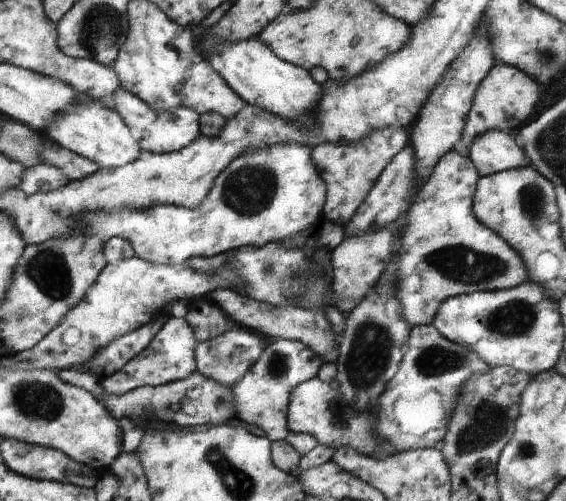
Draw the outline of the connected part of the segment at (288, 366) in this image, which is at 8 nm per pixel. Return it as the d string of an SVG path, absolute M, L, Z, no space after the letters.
M275 338L268 345L269 351L261 355L261 363L234 386L238 412L241 421L251 431L260 431L270 441L287 441L301 456L312 451L319 443L312 436L296 434L288 428L288 407L291 404L291 392L302 382L317 377L324 363L321 357L299 340Z

